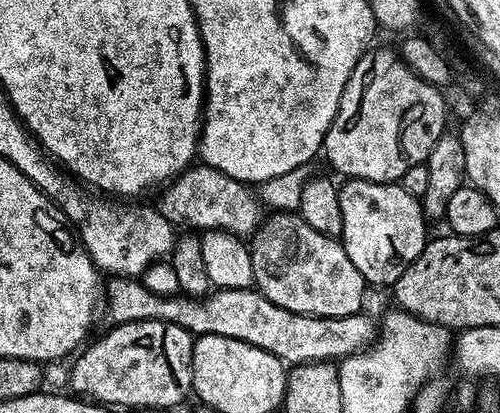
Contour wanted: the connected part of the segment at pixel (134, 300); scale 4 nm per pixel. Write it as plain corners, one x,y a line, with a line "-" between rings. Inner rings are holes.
116,276
108,279
105,284
105,312
107,308
107,316
111,319
112,325
128,324
134,320
167,320
171,324
181,326
185,331
192,334
198,334
204,336
205,334
221,334
225,338
237,338
241,342
249,342
253,346
257,346
261,350
265,350
269,354
273,354
278,360
283,361
284,365
294,366
297,364
308,364
309,362
321,362
326,360
328,362
342,362
347,356
354,356
357,352
362,352
363,349
371,347
373,341
377,336
377,324
370,320
366,316
366,311
360,311
357,313
349,314
348,317
319,317
319,316
307,316
301,313
291,313
289,310
283,309
281,306
274,305
269,298
265,298
262,293
256,290
254,287
242,288
241,290
225,290
224,288
212,291
206,298
196,298
194,296
188,296
184,294
176,294
174,296
158,296
153,294
153,290
149,290
144,286
142,279
128,278
125,276

